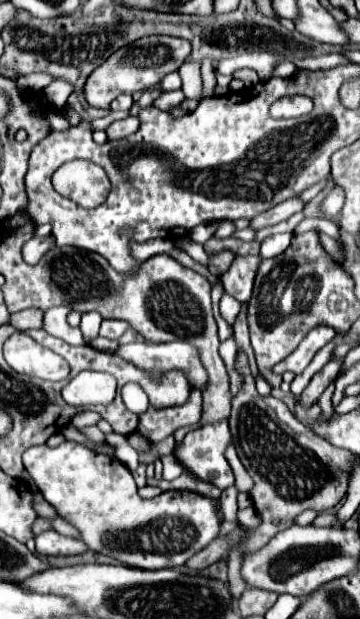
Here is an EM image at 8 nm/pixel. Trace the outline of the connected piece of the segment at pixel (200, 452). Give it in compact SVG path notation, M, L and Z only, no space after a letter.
M215 422L187 432L177 450L177 460L191 470L199 480L205 480L221 490L233 486L235 478L225 460L225 448L232 442L227 422Z

